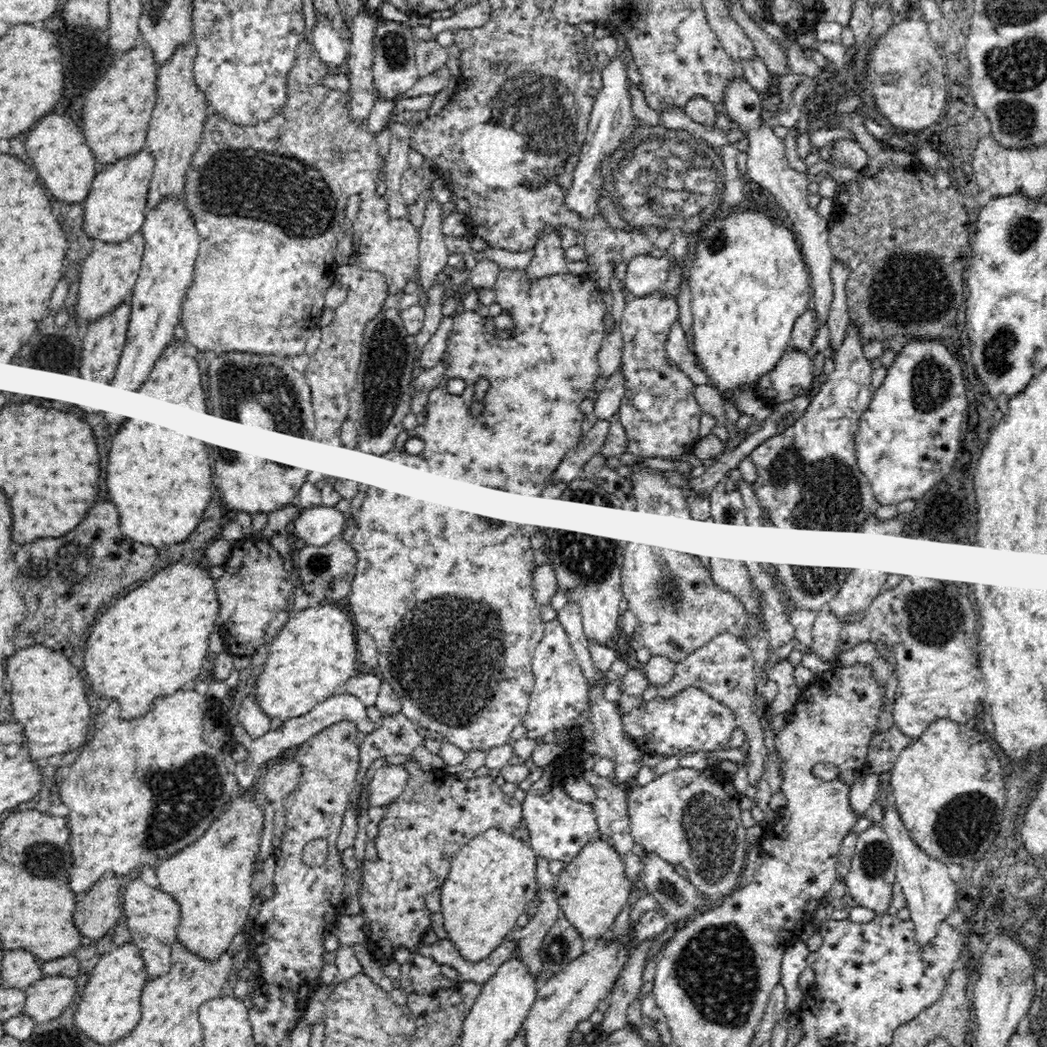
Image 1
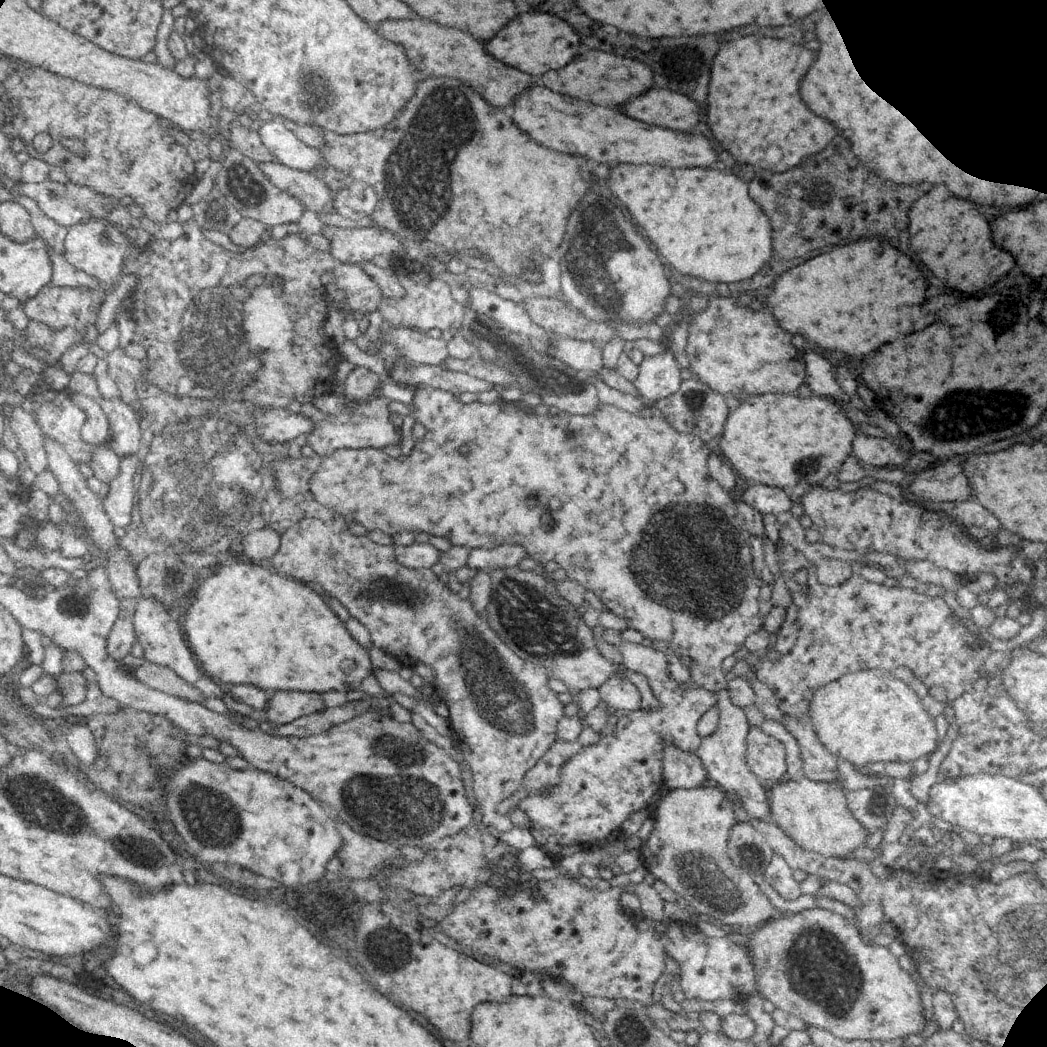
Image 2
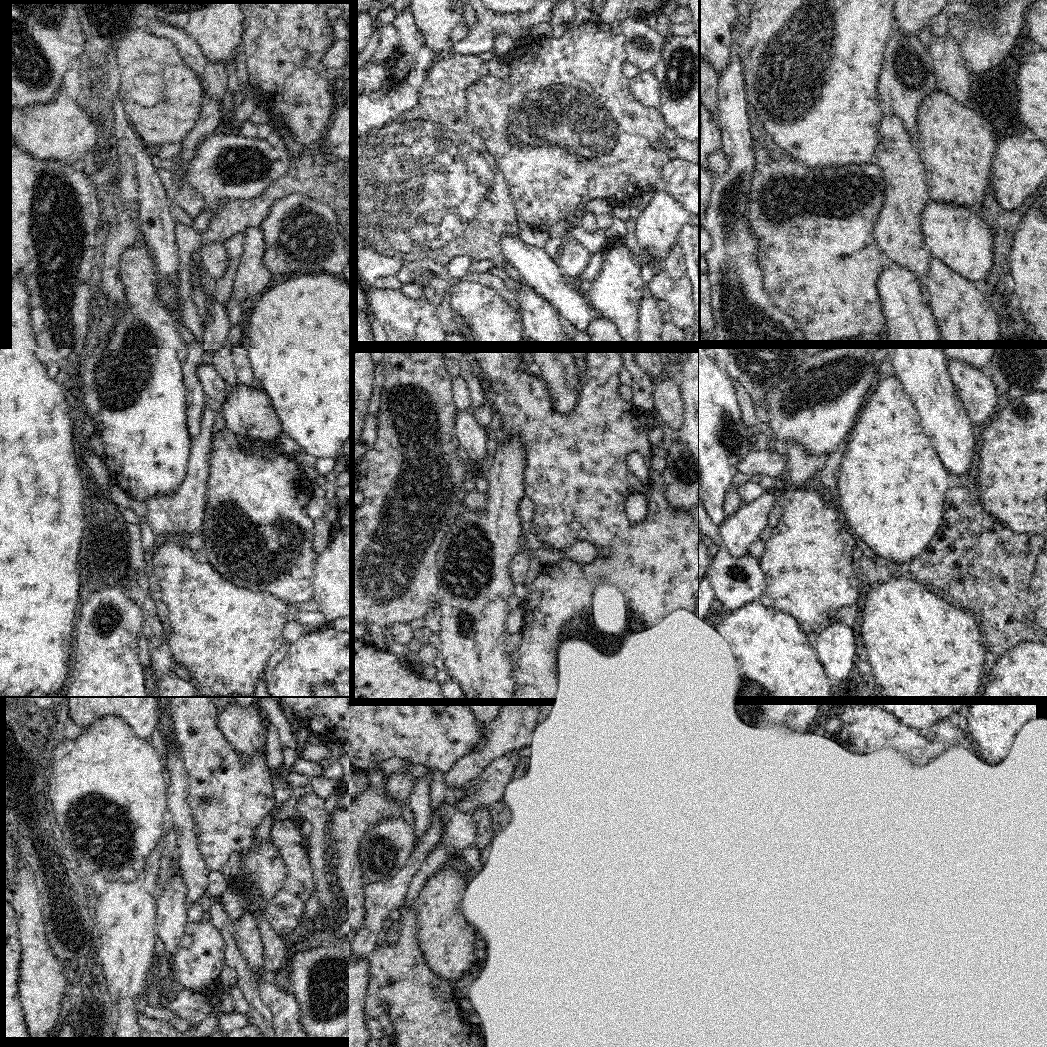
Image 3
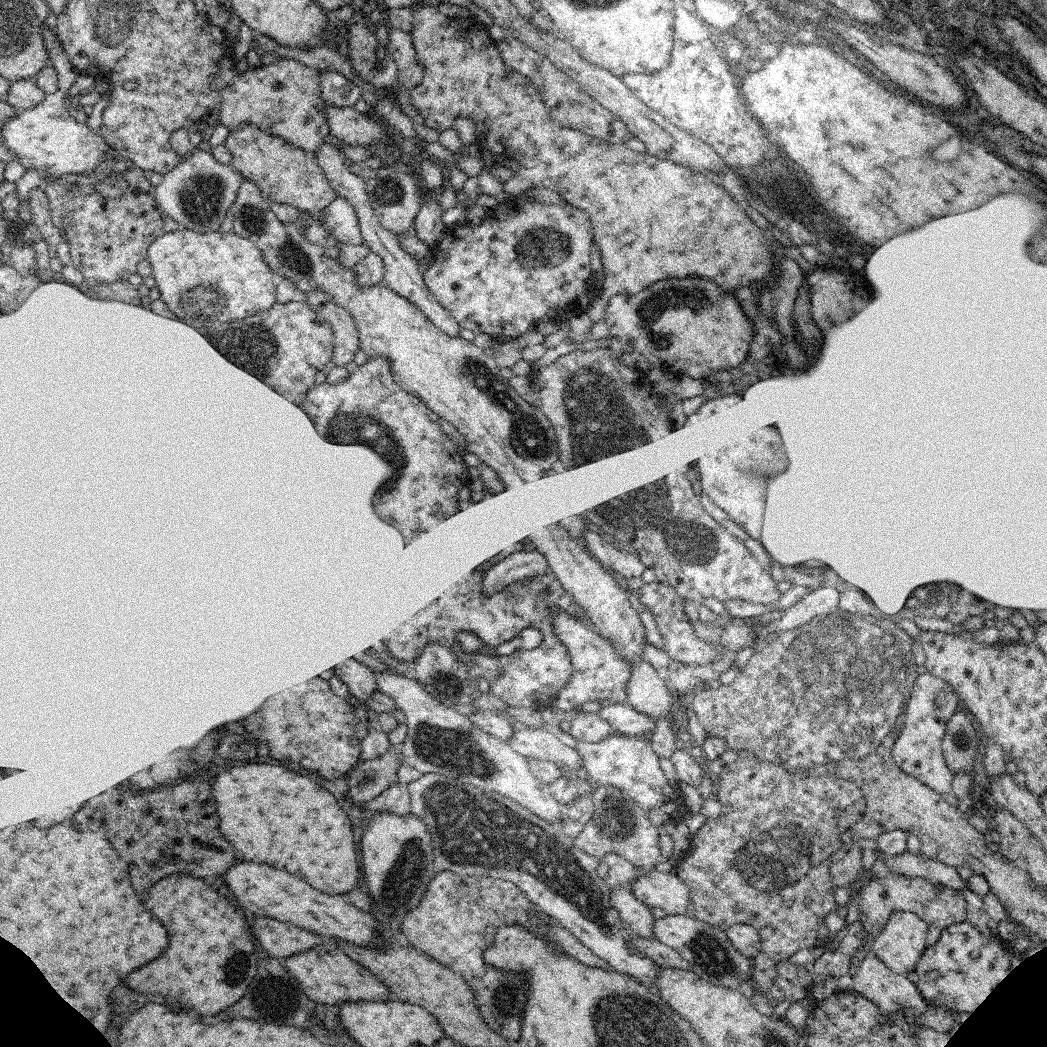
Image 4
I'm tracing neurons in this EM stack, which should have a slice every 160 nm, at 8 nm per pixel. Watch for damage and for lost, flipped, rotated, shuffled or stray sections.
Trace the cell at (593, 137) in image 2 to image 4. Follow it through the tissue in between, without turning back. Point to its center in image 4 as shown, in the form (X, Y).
(259, 890)

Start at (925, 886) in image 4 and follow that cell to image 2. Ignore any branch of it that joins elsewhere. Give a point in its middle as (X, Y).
(65, 274)

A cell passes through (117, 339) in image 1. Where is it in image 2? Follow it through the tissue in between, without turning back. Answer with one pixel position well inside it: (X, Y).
(677, 111)

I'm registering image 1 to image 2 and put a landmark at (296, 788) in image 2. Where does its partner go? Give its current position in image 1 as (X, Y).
(858, 431)

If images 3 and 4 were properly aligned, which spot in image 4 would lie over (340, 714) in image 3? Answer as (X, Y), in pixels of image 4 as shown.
(513, 233)

